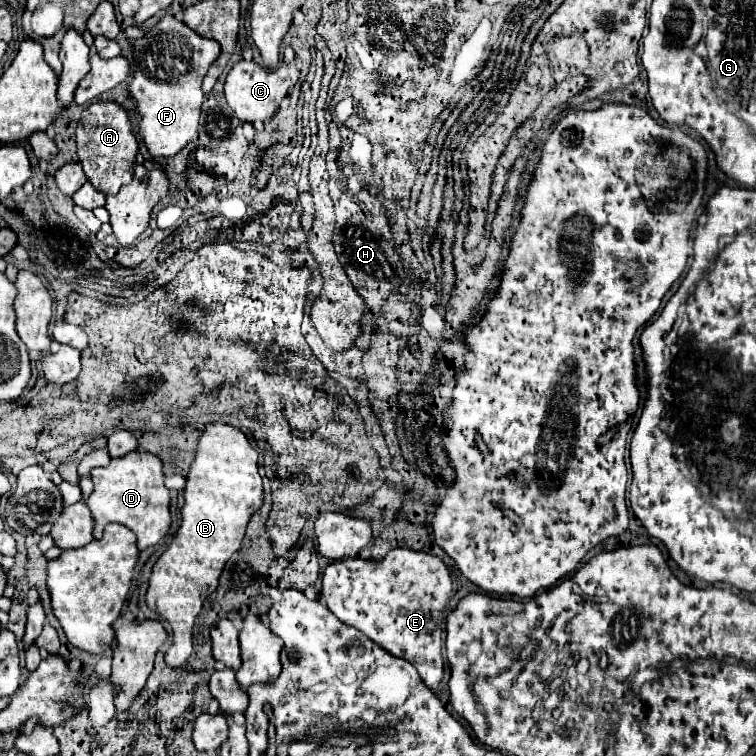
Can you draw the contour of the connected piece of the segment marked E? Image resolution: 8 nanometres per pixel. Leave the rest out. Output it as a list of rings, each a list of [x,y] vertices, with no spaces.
[[[396,547],[382,561],[364,561],[360,557],[336,561],[328,565],[322,573],[322,597],[328,609],[344,625],[362,631],[366,637],[370,637],[376,645],[386,649],[390,655],[410,661],[430,689],[436,689],[440,685],[442,665],[444,665],[440,623],[442,623],[442,611],[446,607],[446,601],[452,597],[450,573],[440,557],[424,551],[414,551],[408,547]]]

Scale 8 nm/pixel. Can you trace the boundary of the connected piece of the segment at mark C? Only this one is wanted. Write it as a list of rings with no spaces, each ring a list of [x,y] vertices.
[[[286,49],[284,51],[284,57],[278,65],[278,69],[270,71],[270,69],[264,69],[260,67],[258,63],[254,61],[238,61],[228,77],[226,77],[226,83],[224,83],[224,93],[226,93],[226,101],[230,105],[230,109],[236,113],[236,117],[242,121],[242,123],[254,123],[254,121],[270,121],[274,117],[274,113],[278,111],[282,99],[290,93],[290,89],[296,85],[298,81],[298,67],[294,63],[294,51],[292,49]]]

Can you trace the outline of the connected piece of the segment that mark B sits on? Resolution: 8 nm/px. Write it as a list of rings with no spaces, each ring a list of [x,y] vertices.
[[[208,423],[186,477],[182,523],[174,541],[154,565],[146,595],[148,609],[158,613],[172,627],[174,641],[166,651],[168,667],[178,669],[192,655],[194,621],[208,595],[216,591],[226,561],[240,549],[246,525],[262,503],[264,487],[258,473],[258,453],[248,437],[238,427]]]

